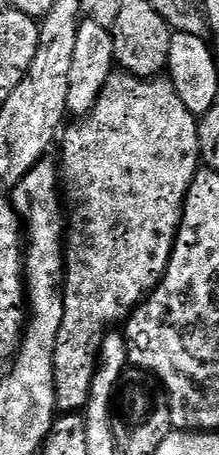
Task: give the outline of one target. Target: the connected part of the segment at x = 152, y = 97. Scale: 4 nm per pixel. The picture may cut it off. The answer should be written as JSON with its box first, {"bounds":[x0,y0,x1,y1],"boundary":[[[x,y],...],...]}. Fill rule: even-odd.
{"bounds":[53,70,201,413],"boundary":[[[116,70],[105,81],[93,110],[74,122],[62,132],[63,148],[57,154],[69,212],[63,276],[65,317],[61,317],[61,333],[57,333],[53,353],[55,406],[63,413],[79,413],[86,408],[99,350],[108,331],[118,328],[162,281],[181,225],[187,190],[201,167],[197,117],[185,109],[185,101],[177,97],[170,78],[139,79],[128,71]]]}

